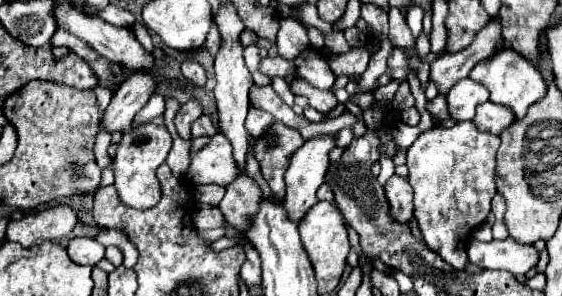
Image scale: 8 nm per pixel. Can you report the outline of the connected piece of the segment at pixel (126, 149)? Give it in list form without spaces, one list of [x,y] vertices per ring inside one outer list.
[[[148,122],[134,130],[124,132],[122,142],[118,144],[118,150],[114,156],[114,176],[116,176],[114,184],[124,204],[138,210],[146,210],[160,200],[160,184],[156,178],[156,168],[166,160],[170,148],[172,148],[172,136],[168,128],[162,124]]]

